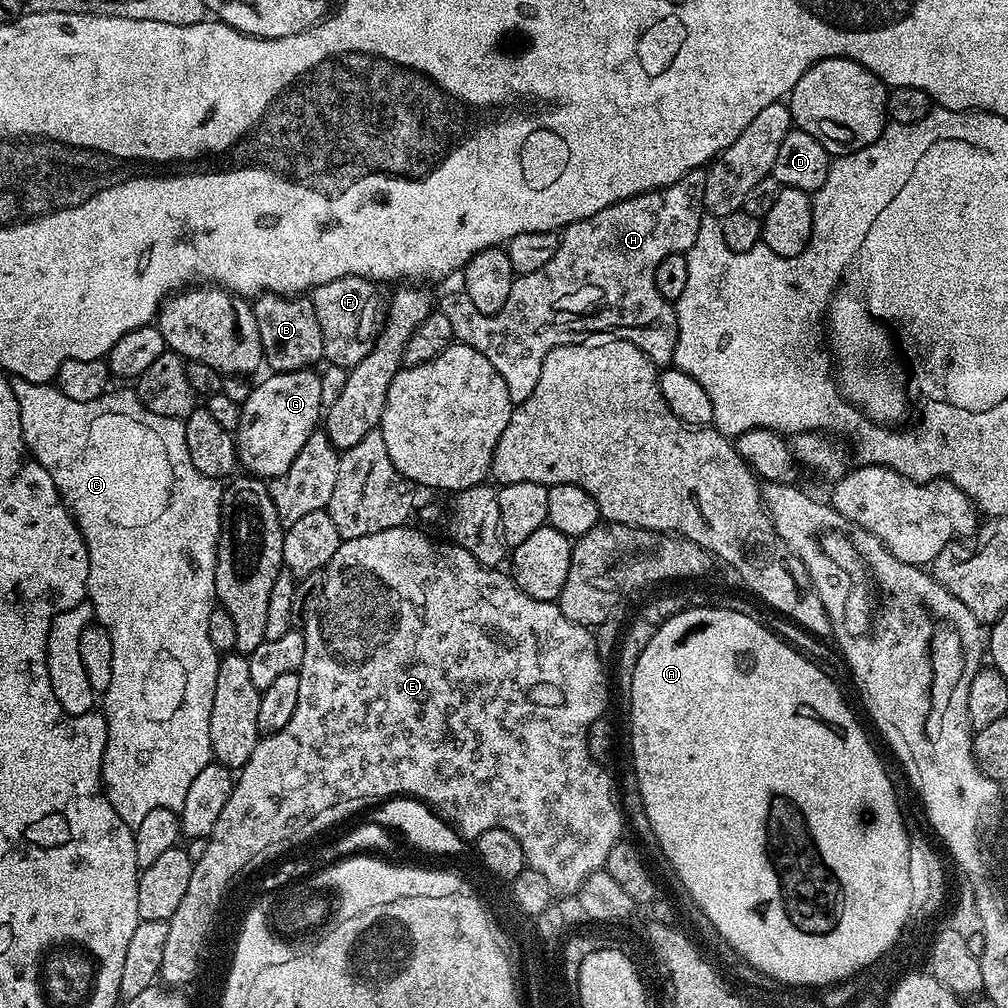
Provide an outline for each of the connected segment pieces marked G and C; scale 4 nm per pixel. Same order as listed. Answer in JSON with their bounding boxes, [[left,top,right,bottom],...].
[[235,368,322,478],[11,376,224,826]]

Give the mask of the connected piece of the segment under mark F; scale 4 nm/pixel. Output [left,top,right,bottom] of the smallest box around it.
[310,276,386,369]

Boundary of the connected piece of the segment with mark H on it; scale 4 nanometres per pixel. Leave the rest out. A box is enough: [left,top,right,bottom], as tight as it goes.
[438,170,706,405]

